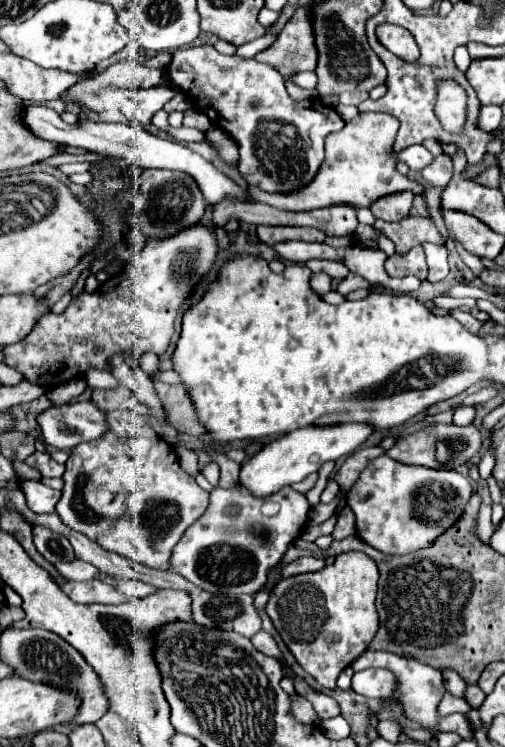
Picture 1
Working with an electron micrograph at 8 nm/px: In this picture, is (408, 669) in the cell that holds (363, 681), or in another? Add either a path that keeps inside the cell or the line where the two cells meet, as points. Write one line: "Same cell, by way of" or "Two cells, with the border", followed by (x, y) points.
Two cells, with the border (355, 672), (359, 672), (368, 668), (387, 668), (388, 670), (391, 670), (395, 674), (395, 679), (398, 679), (398, 687), (395, 689), (393, 696)

